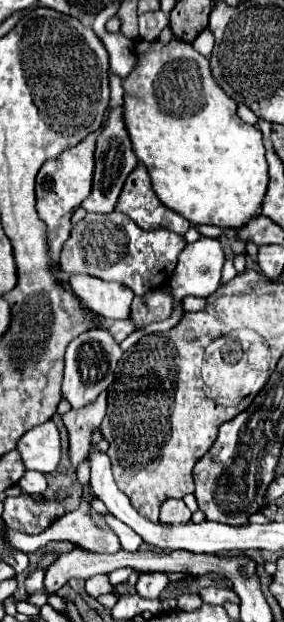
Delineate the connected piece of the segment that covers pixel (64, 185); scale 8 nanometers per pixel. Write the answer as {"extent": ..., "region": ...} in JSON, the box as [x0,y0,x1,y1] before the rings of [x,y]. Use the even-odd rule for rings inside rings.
{"extent":[35,131,99,287],"region":[[[99,131],[91,133],[87,139],[83,139],[79,145],[63,151],[59,157],[47,161],[39,173],[37,173],[37,185],[35,185],[35,193],[37,193],[37,215],[39,219],[47,225],[49,231],[49,247],[51,247],[51,257],[55,259],[55,267],[53,267],[53,275],[67,287],[67,275],[65,271],[61,271],[59,267],[59,251],[63,247],[63,243],[69,237],[71,231],[71,215],[73,211],[89,197],[91,193],[91,183],[93,183],[93,153],[95,153],[95,139],[97,139]]]}

